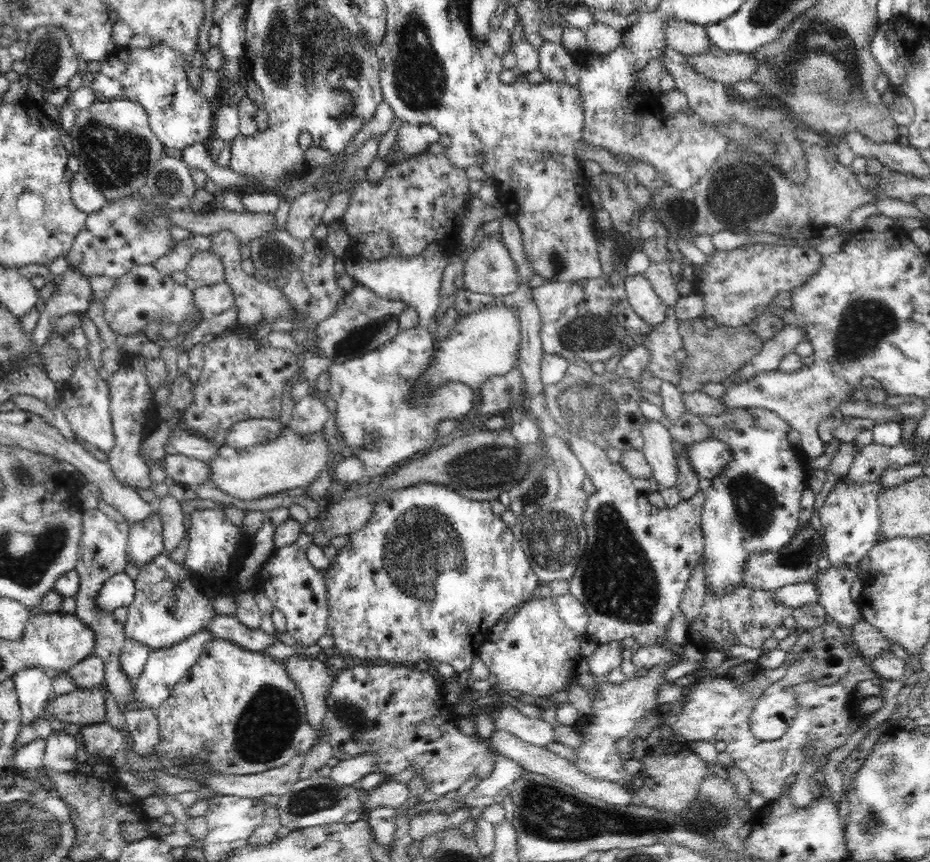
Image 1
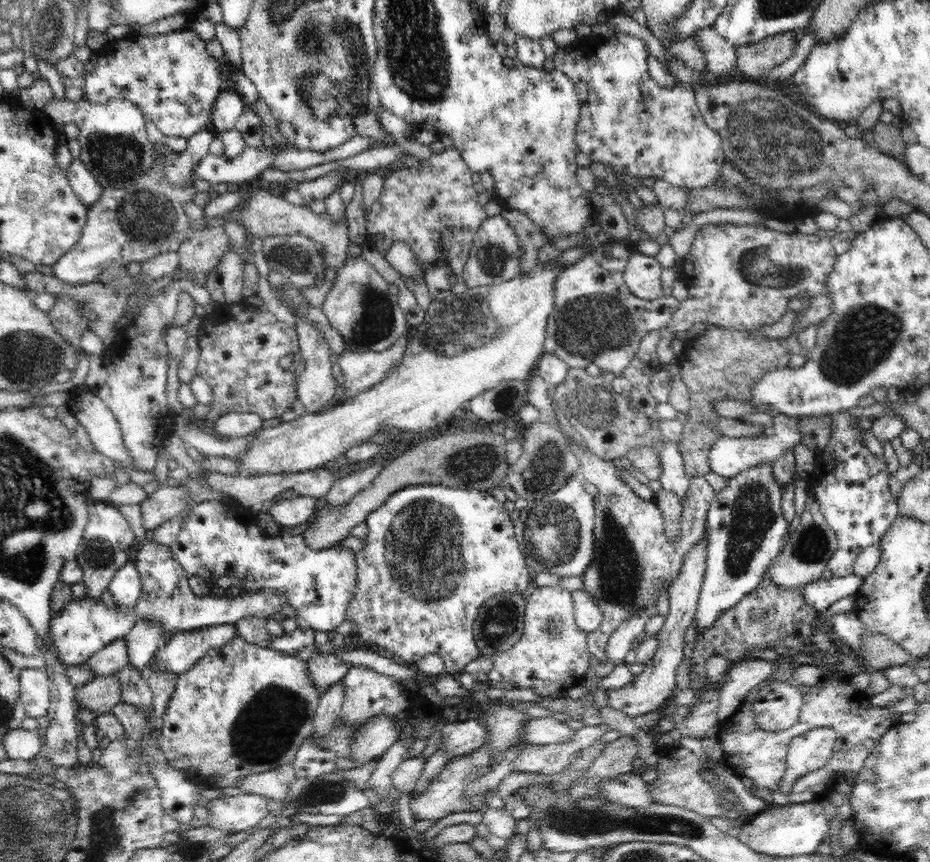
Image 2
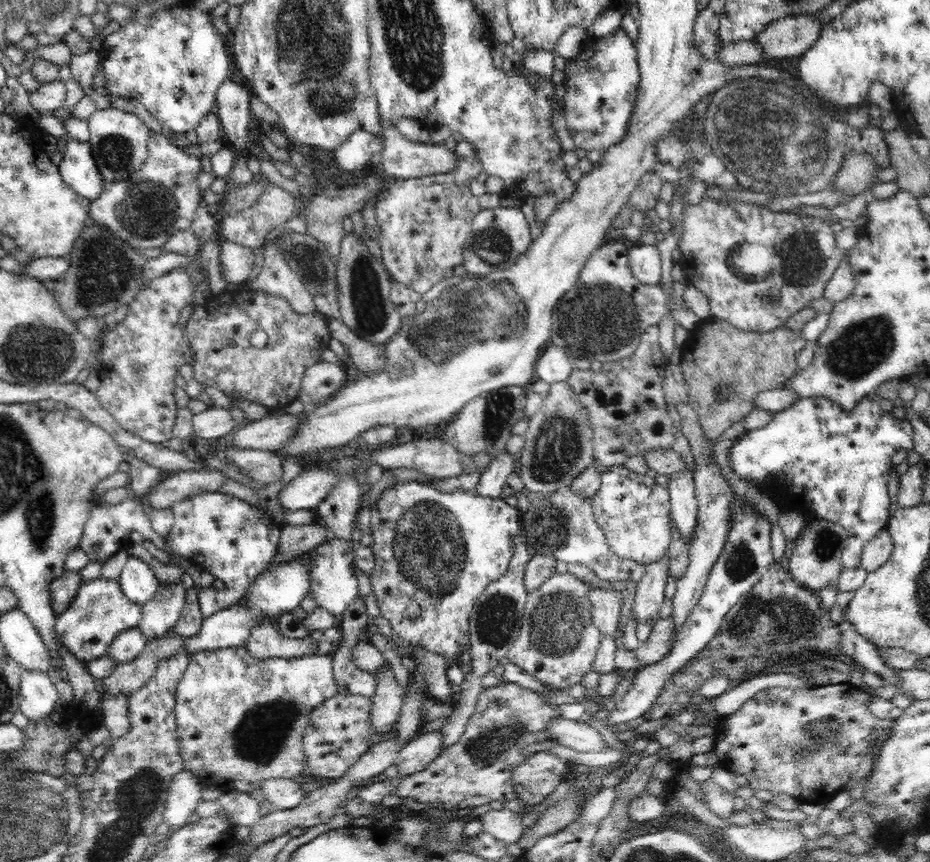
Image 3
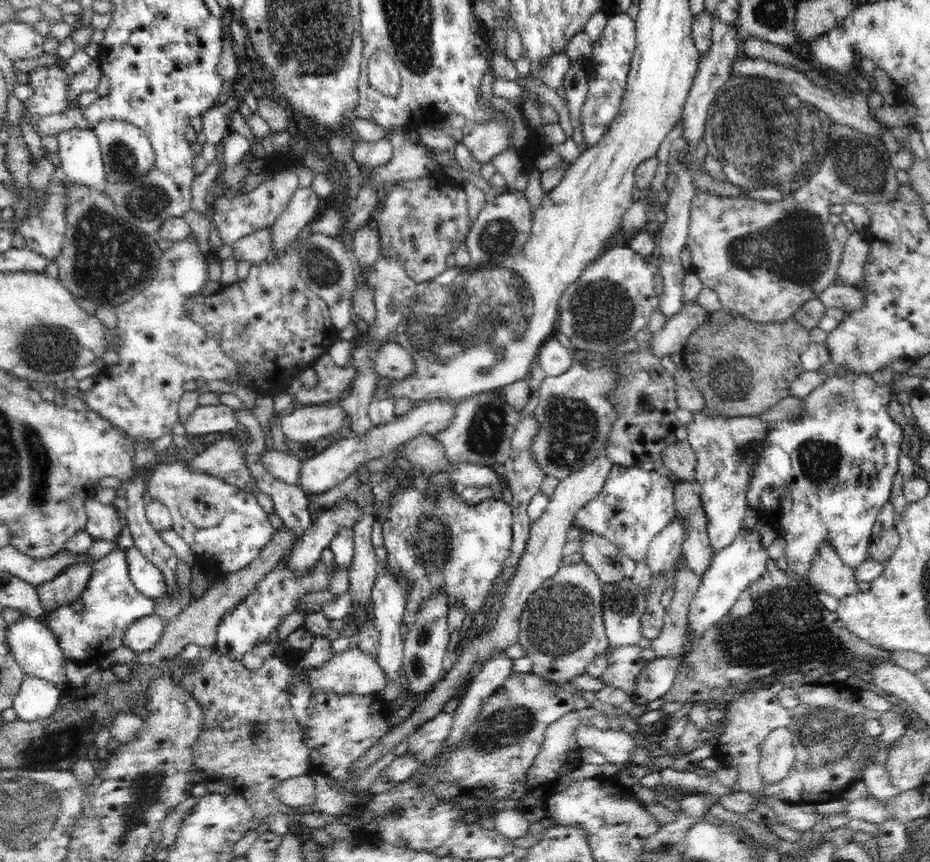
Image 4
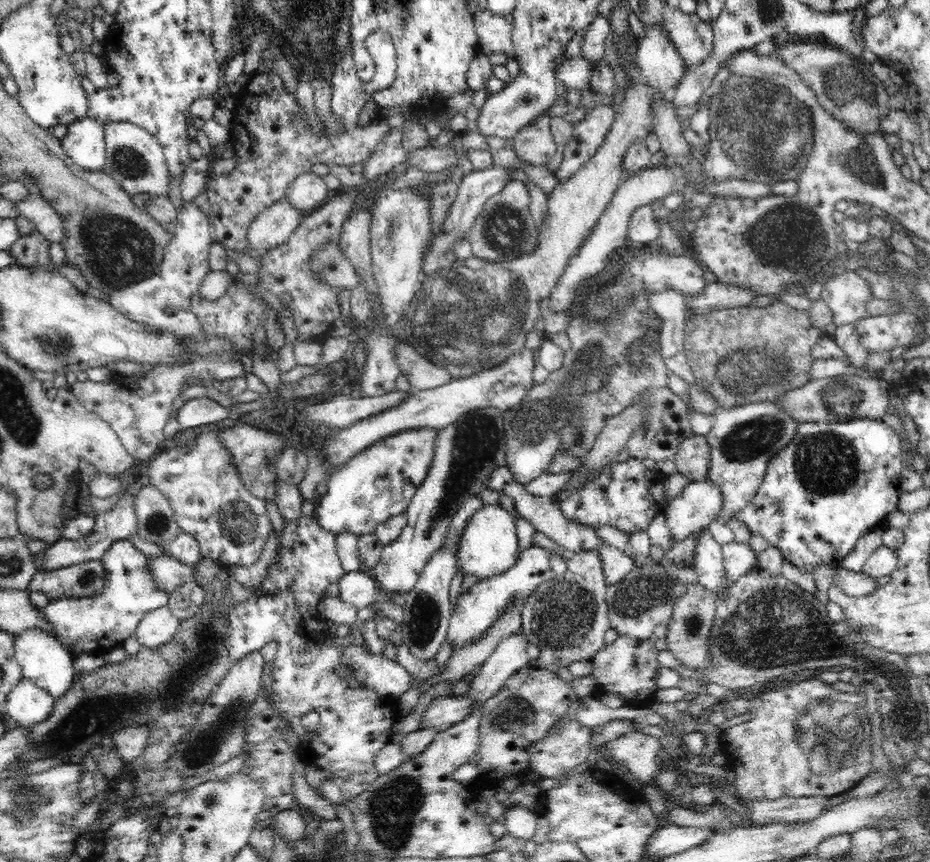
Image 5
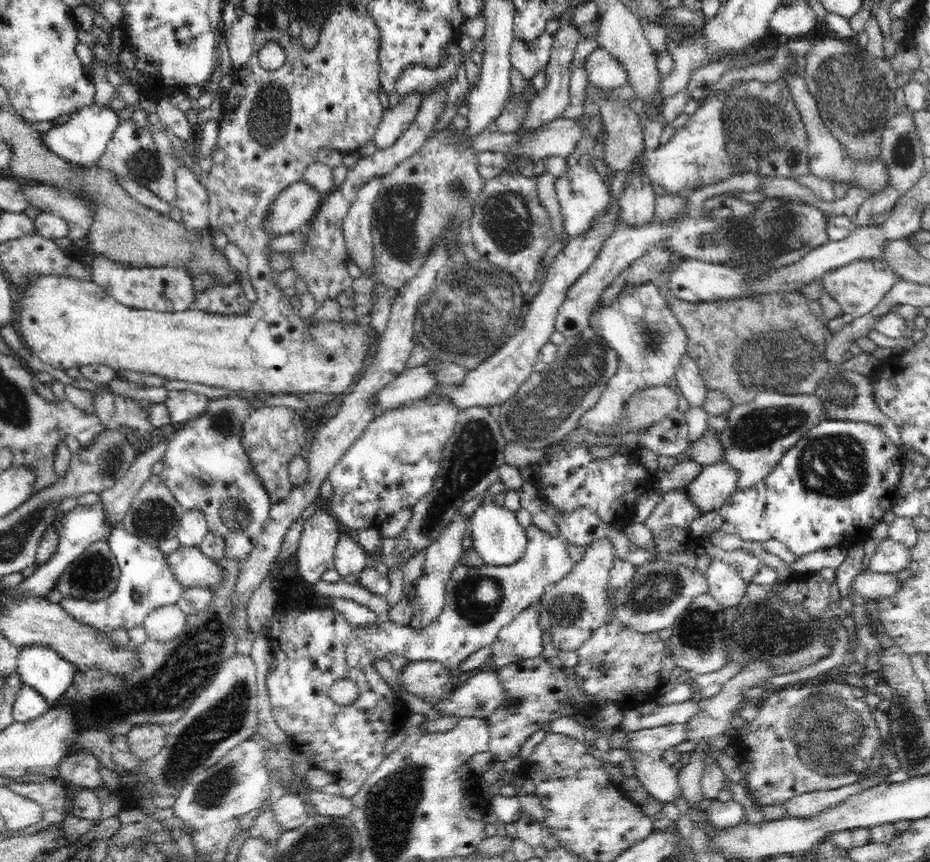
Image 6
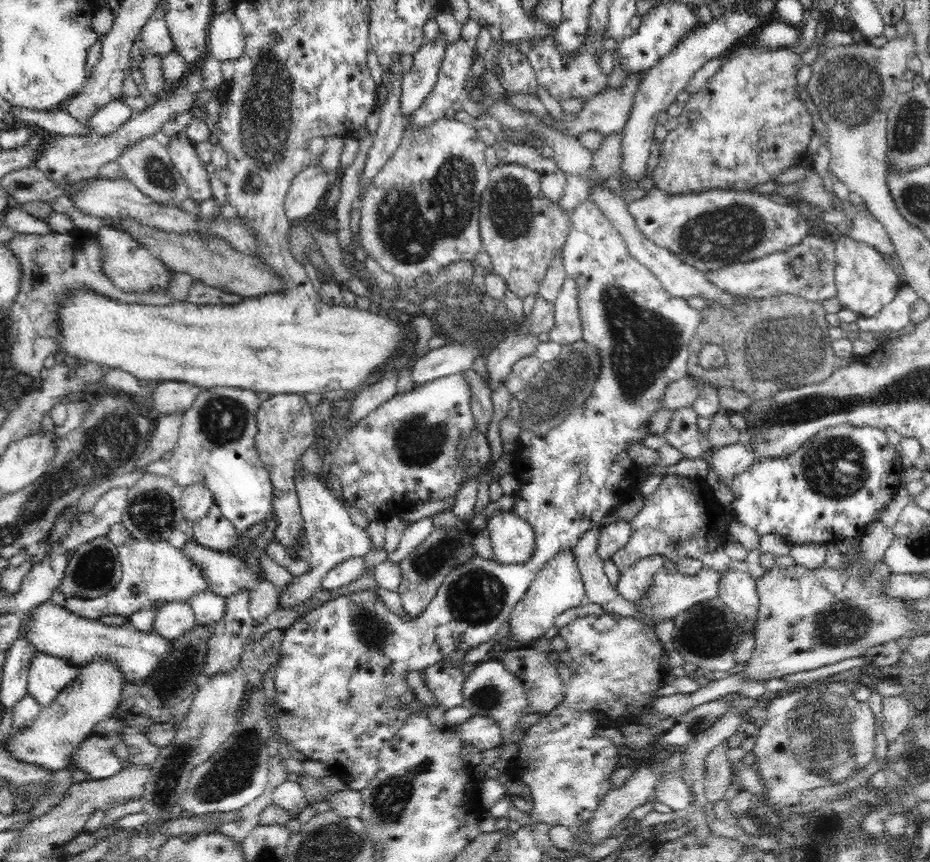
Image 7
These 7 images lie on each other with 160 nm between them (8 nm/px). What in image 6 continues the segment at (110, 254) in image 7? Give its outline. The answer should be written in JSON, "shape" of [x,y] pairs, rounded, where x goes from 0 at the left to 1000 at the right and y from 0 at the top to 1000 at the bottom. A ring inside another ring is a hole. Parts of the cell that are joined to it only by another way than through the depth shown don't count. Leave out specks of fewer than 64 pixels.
{"shape":[[[114,296],[100,297],[100,326],[129,353],[148,360],[170,362],[197,361],[205,355],[210,345],[206,319],[192,309],[144,310],[131,303],[116,300]]]}

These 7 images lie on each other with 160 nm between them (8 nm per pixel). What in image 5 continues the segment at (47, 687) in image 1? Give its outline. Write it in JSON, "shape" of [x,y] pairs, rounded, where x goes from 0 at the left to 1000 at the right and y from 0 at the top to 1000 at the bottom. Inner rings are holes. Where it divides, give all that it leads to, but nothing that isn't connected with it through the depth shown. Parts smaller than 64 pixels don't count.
{"shape":[[[25,787],[9,804],[4,814],[6,832],[20,842],[37,842],[49,835],[59,818],[59,810],[33,789]]]}

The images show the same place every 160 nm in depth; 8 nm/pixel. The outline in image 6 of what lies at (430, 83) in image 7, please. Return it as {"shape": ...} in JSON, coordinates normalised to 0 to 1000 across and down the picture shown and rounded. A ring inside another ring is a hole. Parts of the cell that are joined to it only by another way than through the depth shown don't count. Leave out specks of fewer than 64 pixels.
{"shape":[[[452,106],[440,107],[430,113],[426,123],[412,130],[409,146],[401,160],[405,173],[411,174],[422,169],[426,161],[432,158],[449,132],[454,117]]]}

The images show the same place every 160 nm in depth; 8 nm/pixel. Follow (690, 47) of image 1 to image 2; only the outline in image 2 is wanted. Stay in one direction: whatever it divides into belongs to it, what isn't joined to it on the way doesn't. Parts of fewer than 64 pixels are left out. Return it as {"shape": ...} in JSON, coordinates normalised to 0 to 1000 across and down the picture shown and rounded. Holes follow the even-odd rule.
{"shape":[[[767,30],[752,34],[745,39],[748,52],[757,59],[760,87],[765,90],[789,89],[791,55],[774,43]]]}

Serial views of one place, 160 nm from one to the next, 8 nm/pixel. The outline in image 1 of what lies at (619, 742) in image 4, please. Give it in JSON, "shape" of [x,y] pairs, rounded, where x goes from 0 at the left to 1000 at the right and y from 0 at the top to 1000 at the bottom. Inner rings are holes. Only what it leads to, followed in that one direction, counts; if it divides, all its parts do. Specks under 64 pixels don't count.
{"shape":[[[541,818],[529,827],[532,845],[547,849],[555,856],[586,867],[595,860],[596,845],[583,833],[576,834],[561,829],[561,825],[548,818]]]}

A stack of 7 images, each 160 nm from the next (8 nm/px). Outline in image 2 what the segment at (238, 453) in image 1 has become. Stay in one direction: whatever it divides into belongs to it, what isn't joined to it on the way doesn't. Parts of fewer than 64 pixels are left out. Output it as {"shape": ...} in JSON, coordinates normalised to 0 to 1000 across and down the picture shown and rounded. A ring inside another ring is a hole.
{"shape":[[[578,304],[569,319],[559,318],[554,324],[532,331],[503,333],[494,342],[482,340],[481,347],[465,347],[457,360],[456,374],[439,379],[439,406],[434,408],[430,422],[422,427],[409,445],[378,459],[378,464],[372,462],[368,468],[357,470],[353,478],[328,480],[282,499],[265,524],[252,530],[253,536],[257,536],[257,550],[254,552],[271,555],[284,550],[320,550],[340,545],[353,535],[370,529],[378,519],[412,500],[411,497],[427,497],[434,501],[468,499],[468,494],[499,477],[512,459],[537,448],[538,443],[567,442],[582,413],[587,410],[585,397],[589,368],[596,355],[596,327],[606,312],[594,305],[585,310]]]}

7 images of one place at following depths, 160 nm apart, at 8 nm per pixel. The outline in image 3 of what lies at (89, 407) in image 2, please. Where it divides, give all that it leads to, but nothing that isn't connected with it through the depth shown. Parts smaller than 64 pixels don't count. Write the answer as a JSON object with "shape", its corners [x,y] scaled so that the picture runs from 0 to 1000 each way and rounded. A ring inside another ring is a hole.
{"shape":[[[133,520],[133,532],[133,536],[140,539],[140,561],[138,566],[146,579],[153,580],[173,558],[174,546],[154,536],[135,520]]]}

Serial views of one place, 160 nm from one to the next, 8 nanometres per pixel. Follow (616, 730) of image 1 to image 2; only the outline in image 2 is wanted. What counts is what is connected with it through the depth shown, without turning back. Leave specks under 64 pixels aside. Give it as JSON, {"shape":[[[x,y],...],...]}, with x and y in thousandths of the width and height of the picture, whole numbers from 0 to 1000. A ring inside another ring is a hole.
{"shape":[[[761,618],[739,640],[729,666],[725,669],[719,682],[720,709],[716,712],[716,720],[706,735],[708,752],[705,759],[691,778],[681,787],[681,790],[665,800],[653,803],[656,820],[667,824],[682,833],[684,829],[696,828],[700,824],[715,819],[720,813],[723,800],[726,798],[725,784],[733,766],[735,738],[740,726],[747,719],[753,684],[759,664],[759,643],[761,643]]]}

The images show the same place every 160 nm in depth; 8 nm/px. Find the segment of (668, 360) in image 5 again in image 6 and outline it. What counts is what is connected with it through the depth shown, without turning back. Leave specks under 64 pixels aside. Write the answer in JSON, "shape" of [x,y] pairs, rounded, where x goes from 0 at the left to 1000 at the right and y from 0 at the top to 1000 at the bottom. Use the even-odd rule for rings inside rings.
{"shape":[[[742,413],[734,414],[732,425],[727,429],[726,442],[742,471],[756,473],[762,451],[749,421]]]}

